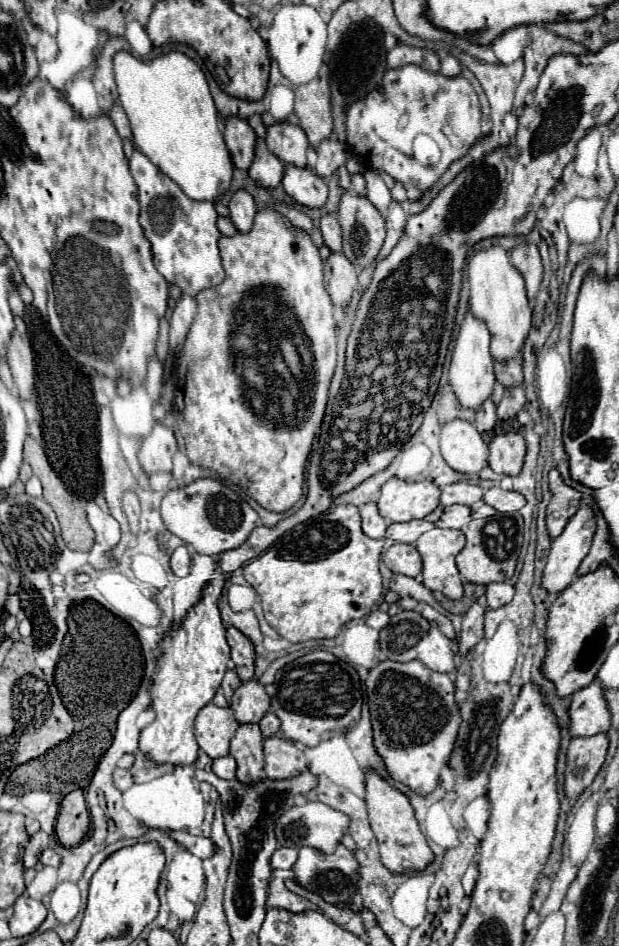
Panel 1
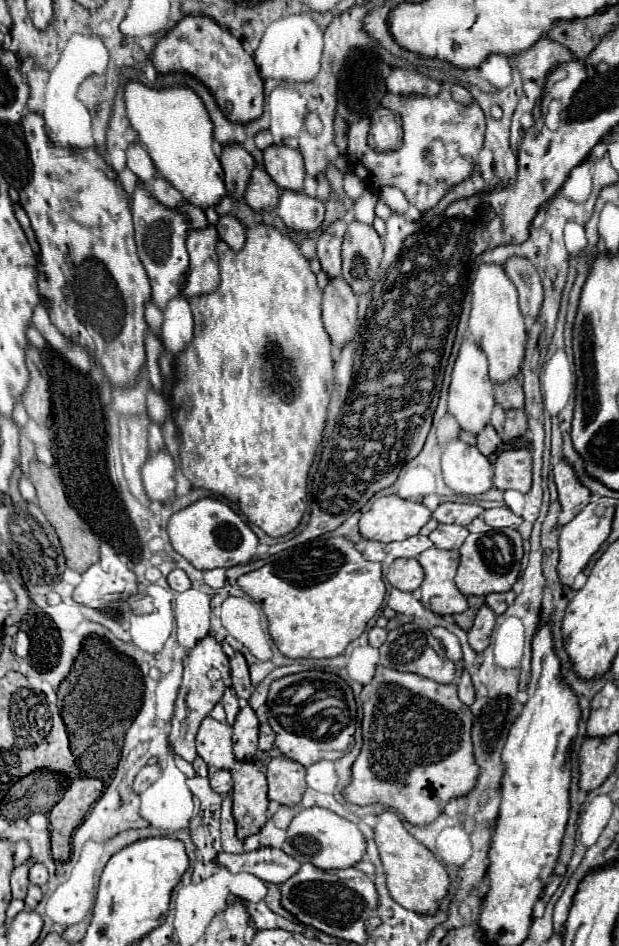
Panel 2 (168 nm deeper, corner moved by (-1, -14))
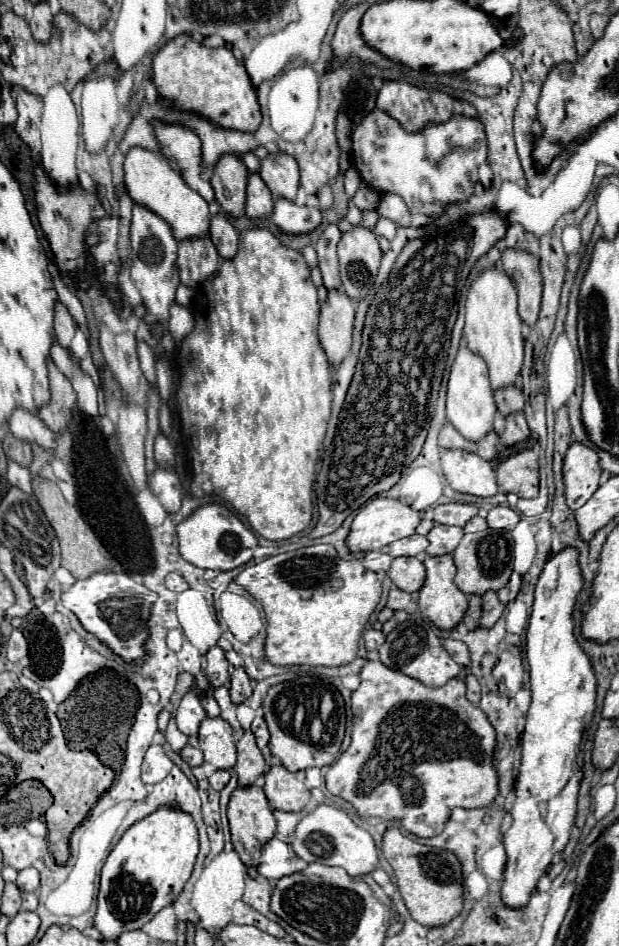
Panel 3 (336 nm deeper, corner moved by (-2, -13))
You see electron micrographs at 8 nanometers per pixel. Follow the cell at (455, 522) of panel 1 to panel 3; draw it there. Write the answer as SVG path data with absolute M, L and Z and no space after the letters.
M435 525L435 527L427 533L429 547L427 547L425 551L427 551L427 555L433 555L433 557L453 553L455 547L459 545L461 537L463 537L463 529L461 529L461 527Z

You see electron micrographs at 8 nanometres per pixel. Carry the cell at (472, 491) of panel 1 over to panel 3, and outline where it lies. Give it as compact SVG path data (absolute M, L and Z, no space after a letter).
M449 503L449 505L437 505L433 509L433 521L441 525L457 525L465 527L465 523L477 515L475 505L463 505L463 503Z

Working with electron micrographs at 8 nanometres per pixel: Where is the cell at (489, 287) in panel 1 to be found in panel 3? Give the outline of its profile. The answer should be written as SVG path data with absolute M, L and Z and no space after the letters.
M485 269L474 280L465 301L467 313L465 313L463 337L467 339L467 347L485 359L491 387L493 389L511 387L523 365L521 319L517 313L517 293L513 281L503 271L497 269Z

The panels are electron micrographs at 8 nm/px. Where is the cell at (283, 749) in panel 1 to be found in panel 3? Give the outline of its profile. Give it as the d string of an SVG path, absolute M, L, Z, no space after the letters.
M273 765L265 775L265 797L273 809L299 813L309 803L305 771L291 773L283 765Z

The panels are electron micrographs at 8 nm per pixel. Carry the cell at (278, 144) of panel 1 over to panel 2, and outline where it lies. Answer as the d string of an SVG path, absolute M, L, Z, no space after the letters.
M284 144L268 146L264 150L264 168L280 188L302 192L306 172L302 164L302 154L298 150Z

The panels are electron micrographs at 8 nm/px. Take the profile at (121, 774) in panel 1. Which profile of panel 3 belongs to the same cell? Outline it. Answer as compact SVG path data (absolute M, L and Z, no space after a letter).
M153 743L147 749L143 765L141 765L141 779L143 779L143 783L155 785L167 777L171 767L173 767L173 761L165 755L163 747L159 743Z

